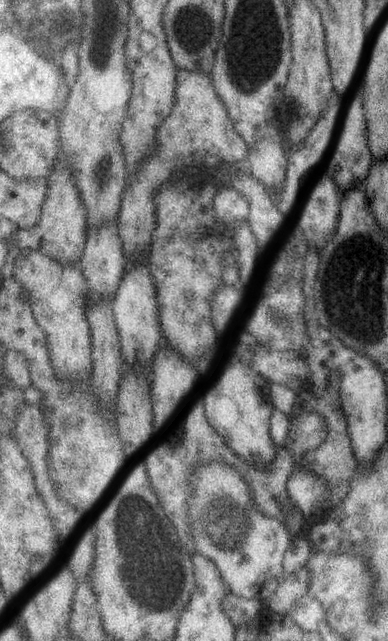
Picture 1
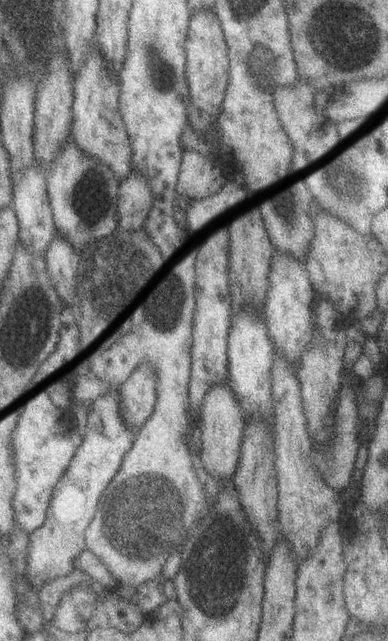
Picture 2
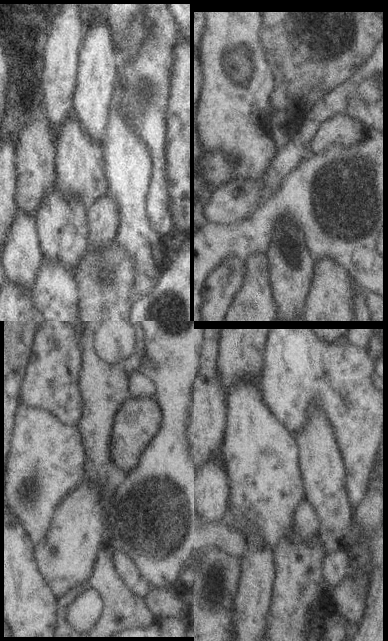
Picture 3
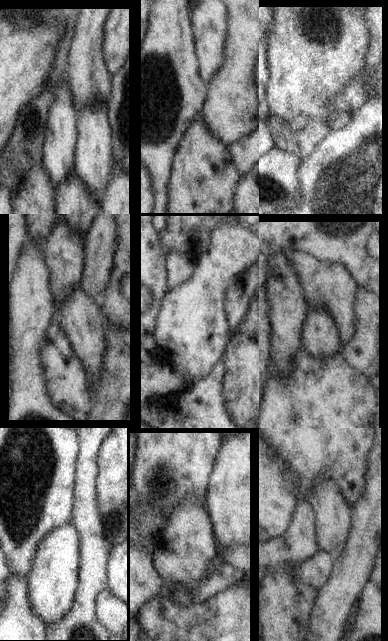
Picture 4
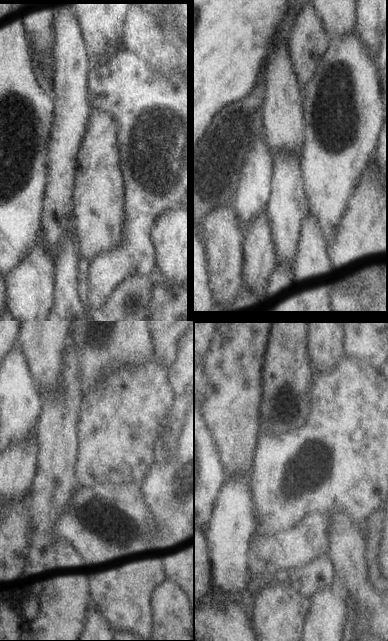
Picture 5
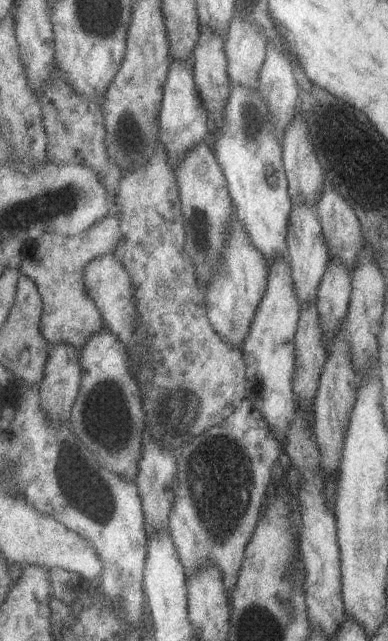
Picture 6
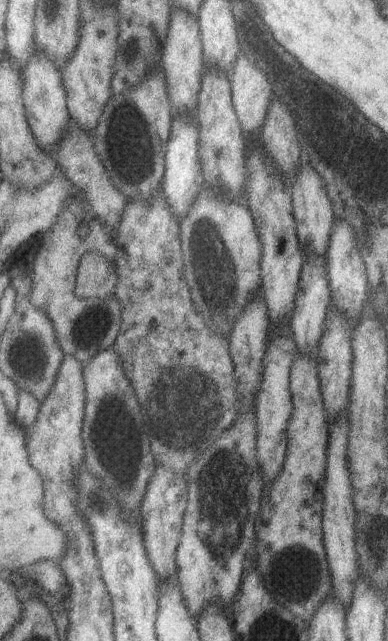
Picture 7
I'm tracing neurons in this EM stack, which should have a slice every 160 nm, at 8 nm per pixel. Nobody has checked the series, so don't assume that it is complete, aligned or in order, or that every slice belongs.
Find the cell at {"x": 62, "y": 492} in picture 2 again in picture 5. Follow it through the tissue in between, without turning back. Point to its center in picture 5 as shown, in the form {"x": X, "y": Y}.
{"x": 29, "y": 290}

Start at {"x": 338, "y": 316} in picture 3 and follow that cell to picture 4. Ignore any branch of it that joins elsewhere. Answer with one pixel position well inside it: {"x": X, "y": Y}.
{"x": 320, "y": 338}

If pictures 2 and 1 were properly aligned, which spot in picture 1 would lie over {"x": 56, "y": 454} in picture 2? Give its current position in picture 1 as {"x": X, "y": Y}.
{"x": 309, "y": 455}

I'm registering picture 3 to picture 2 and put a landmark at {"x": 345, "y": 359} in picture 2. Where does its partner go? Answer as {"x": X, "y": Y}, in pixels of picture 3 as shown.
{"x": 344, "y": 373}

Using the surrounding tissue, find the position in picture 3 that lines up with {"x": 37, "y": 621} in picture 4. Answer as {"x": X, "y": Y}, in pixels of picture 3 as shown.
{"x": 44, "y": 619}

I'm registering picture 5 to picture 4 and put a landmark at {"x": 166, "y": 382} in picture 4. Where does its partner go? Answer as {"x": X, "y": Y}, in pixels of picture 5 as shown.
{"x": 140, "y": 46}

